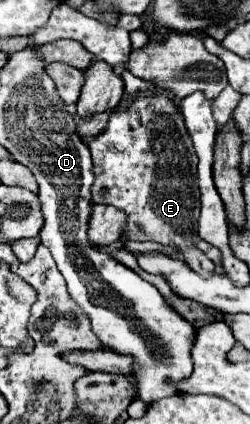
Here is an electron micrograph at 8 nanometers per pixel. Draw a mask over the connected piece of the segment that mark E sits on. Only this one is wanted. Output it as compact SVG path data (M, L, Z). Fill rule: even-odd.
M139 93L133 103L127 107L127 109L117 109L115 115L111 115L109 119L109 125L107 125L107 131L103 135L99 135L97 139L93 139L89 143L89 149L91 149L91 157L93 157L93 173L95 173L95 183L91 187L91 193L93 193L93 203L109 203L121 211L127 213L127 229L125 229L125 237L129 239L135 239L135 241L157 241L161 245L169 245L169 247L175 247L183 253L185 257L185 263L201 277L211 277L215 275L217 267L211 259L207 259L207 255L203 251L199 251L197 247L193 247L193 239L197 237L197 219L199 219L199 207L201 207L201 201L199 201L199 185L197 185L197 155L195 155L195 149L193 149L193 143L191 143L191 137L187 135L187 127L183 123L183 117L179 113L179 109L175 107L175 103L167 97L167 95L145 95L145 93Z

